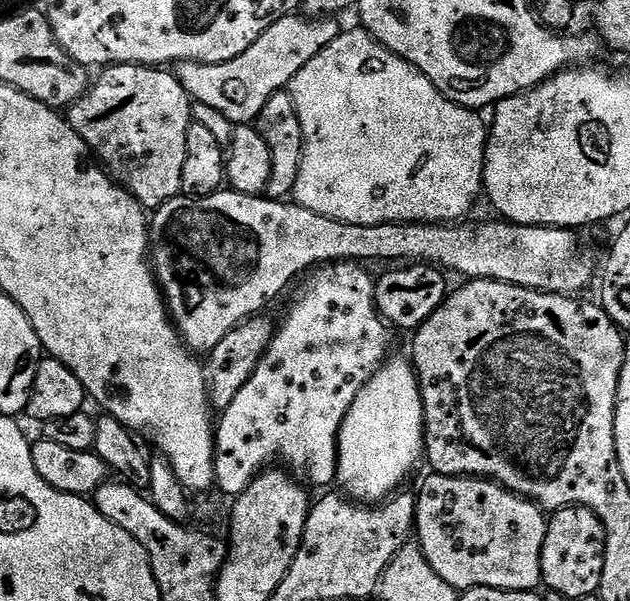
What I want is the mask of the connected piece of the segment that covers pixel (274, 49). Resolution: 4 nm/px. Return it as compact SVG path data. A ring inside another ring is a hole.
M286 16L279 19L257 37L255 44L247 48L235 60L219 64L202 62L178 62L175 66L177 79L183 84L194 103L202 102L215 112L223 112L234 124L249 124L263 112L263 104L273 94L286 89L302 68L311 64L331 40L340 36L343 29L333 18L311 18L308 16Z

